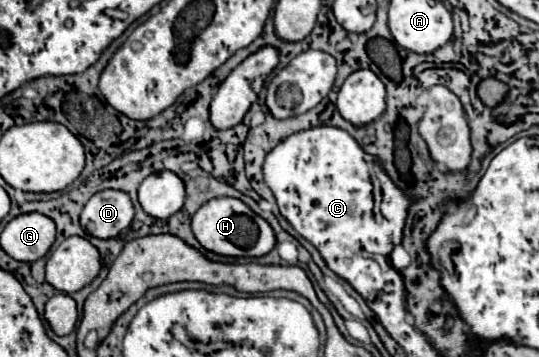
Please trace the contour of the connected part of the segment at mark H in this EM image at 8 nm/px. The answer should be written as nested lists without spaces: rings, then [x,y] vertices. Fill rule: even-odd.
[[[219,197],[205,203],[193,215],[191,229],[203,249],[225,257],[263,257],[277,243],[269,223],[259,215],[255,215],[243,201],[231,199],[231,197]]]

